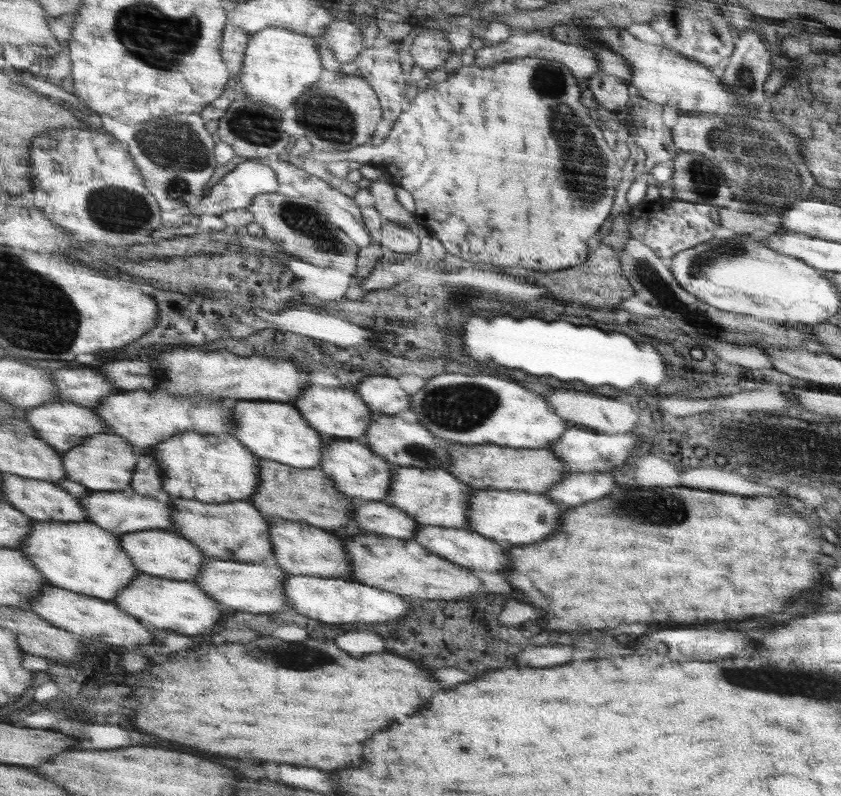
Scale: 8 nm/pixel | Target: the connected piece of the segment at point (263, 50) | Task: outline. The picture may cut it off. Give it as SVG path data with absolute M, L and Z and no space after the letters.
M266 27L251 34L242 74L237 75L243 94L256 103L261 100L268 108L286 110L292 102L295 106L304 91L319 81L320 72L324 70L317 47L310 35L287 28Z

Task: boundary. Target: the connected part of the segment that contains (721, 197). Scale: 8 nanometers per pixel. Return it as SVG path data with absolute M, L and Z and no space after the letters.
M678 151L668 166L673 173L671 183L676 199L699 203L710 202L714 204L714 208L722 208L732 200L724 174L703 154L694 151Z

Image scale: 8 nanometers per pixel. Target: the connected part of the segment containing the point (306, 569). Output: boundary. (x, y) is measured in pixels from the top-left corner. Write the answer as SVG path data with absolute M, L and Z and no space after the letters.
M273 518L270 520L270 541L274 546L273 555L280 567L290 575L318 576L322 578L351 578L352 565L344 549L344 541L333 532L307 523Z

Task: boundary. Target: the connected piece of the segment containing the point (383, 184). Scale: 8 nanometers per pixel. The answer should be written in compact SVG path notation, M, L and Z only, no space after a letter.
M384 180L372 181L368 187L375 198L374 208L380 213L384 221L404 223L412 230L416 229L415 213L409 212L396 200L394 188Z

